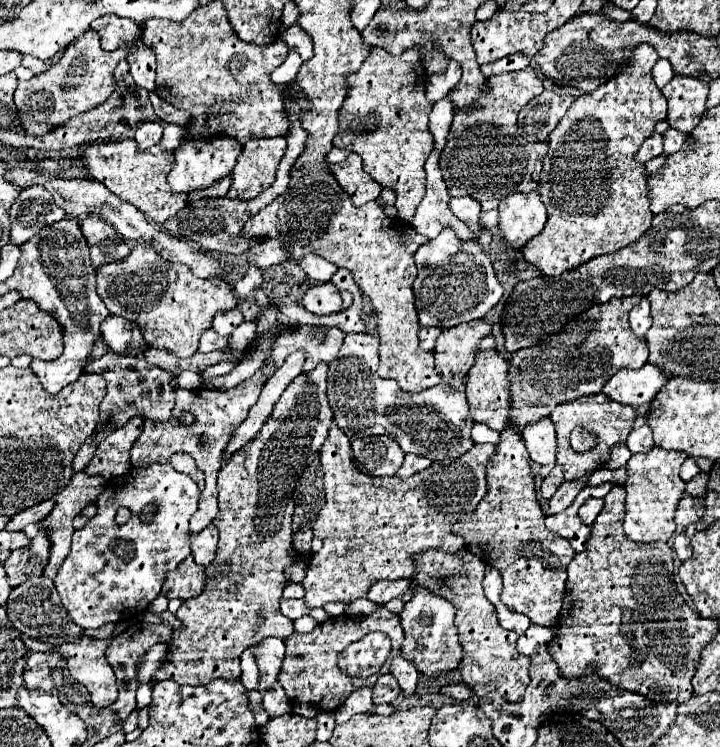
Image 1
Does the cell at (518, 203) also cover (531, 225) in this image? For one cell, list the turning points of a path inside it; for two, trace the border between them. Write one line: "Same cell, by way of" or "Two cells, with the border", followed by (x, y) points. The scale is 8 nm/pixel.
Same cell, by way of (525, 215)

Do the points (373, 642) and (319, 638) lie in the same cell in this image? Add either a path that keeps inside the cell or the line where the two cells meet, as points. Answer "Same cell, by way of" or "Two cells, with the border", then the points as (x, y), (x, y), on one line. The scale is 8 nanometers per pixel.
Two cells, with the border (380, 669), (391, 653), (391, 639), (381, 631), (368, 633), (359, 641), (346, 647), (338, 655), (337, 662)

